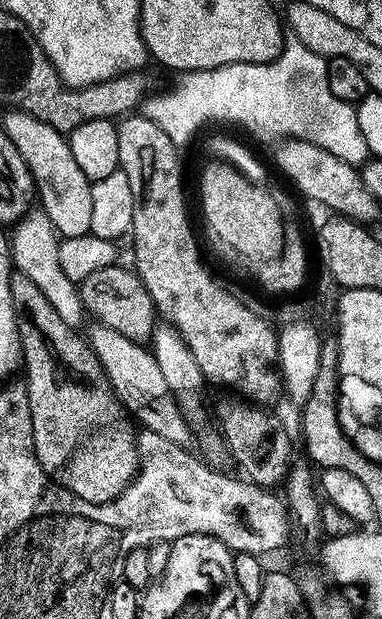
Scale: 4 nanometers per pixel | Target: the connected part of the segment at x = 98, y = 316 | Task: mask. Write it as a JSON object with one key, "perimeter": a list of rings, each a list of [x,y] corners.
{"perimeter":[[[122,264],[106,266],[93,272],[93,276],[85,276],[85,280],[78,283],[78,288],[83,309],[88,315],[95,314],[95,322],[105,324],[113,328],[113,332],[121,332],[121,336],[140,344],[152,337],[157,325],[155,301],[149,296],[145,284],[134,269],[127,267],[126,270]]]}

